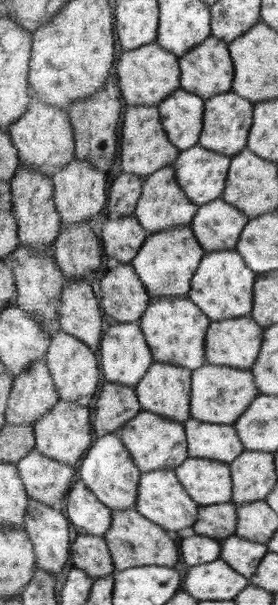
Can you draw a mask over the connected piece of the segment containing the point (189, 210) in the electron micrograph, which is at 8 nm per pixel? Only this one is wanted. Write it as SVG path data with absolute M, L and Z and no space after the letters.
M174 166L159 169L144 181L143 192L134 214L141 220L142 227L145 227L149 234L160 233L174 227L191 225L200 210L200 206L194 203L186 195L182 186L178 184L177 171Z

